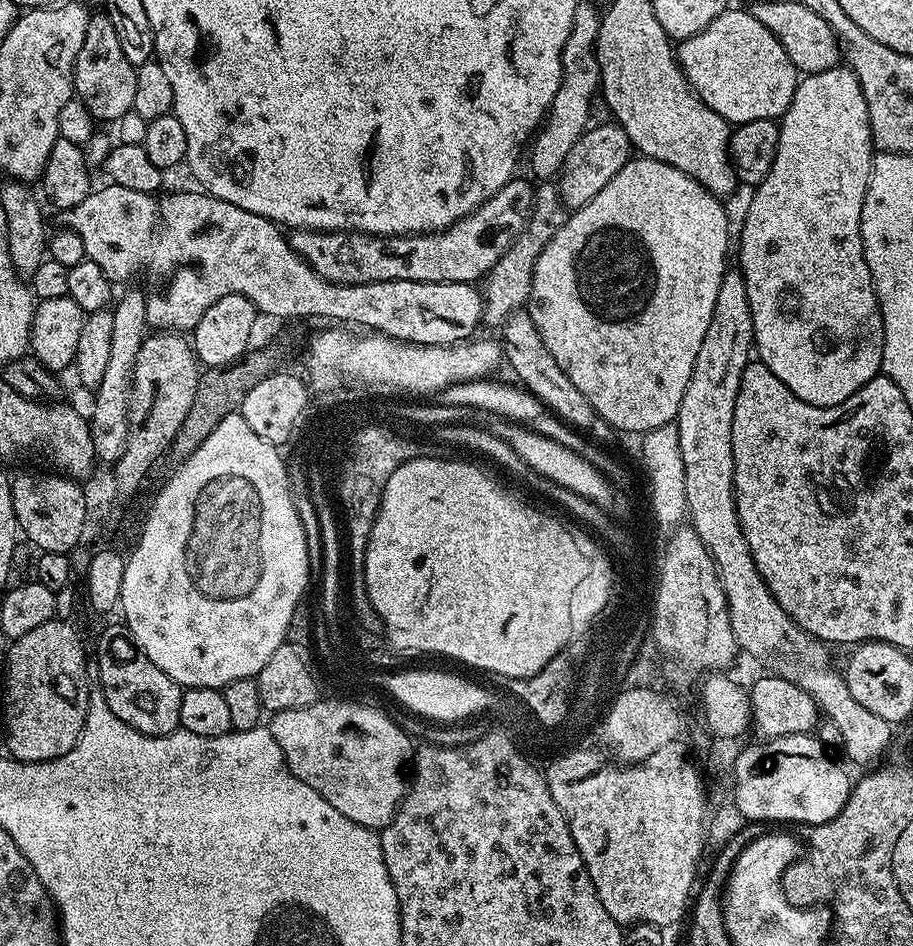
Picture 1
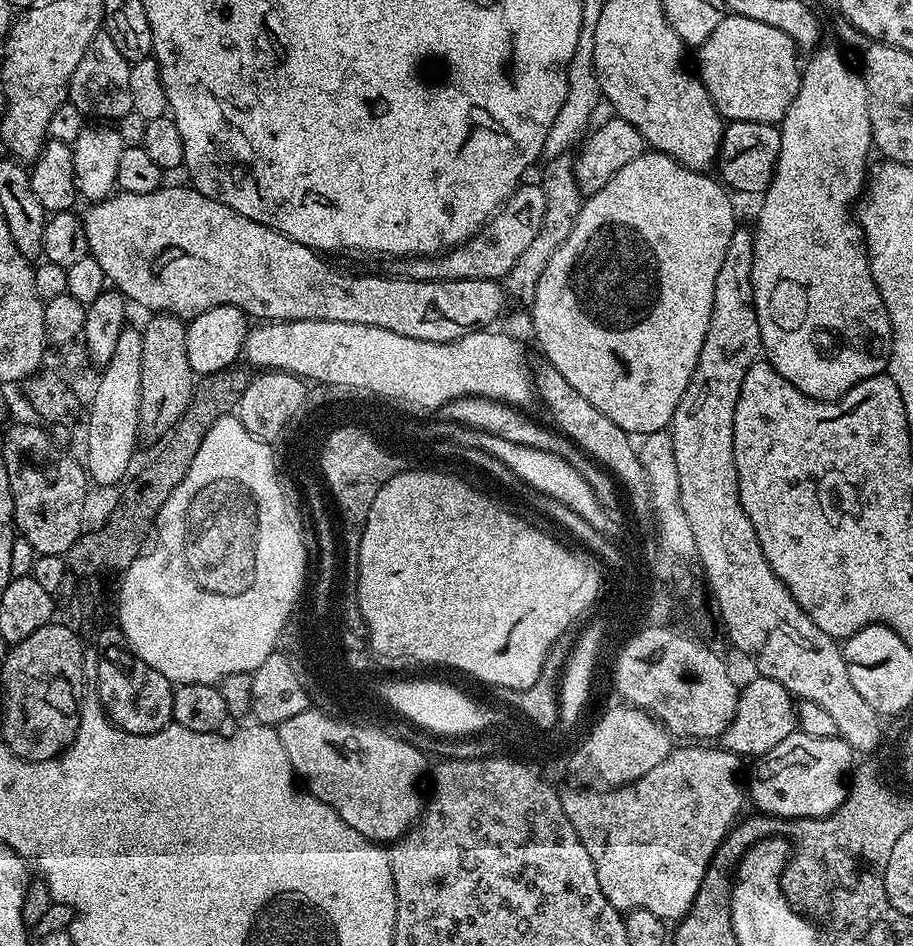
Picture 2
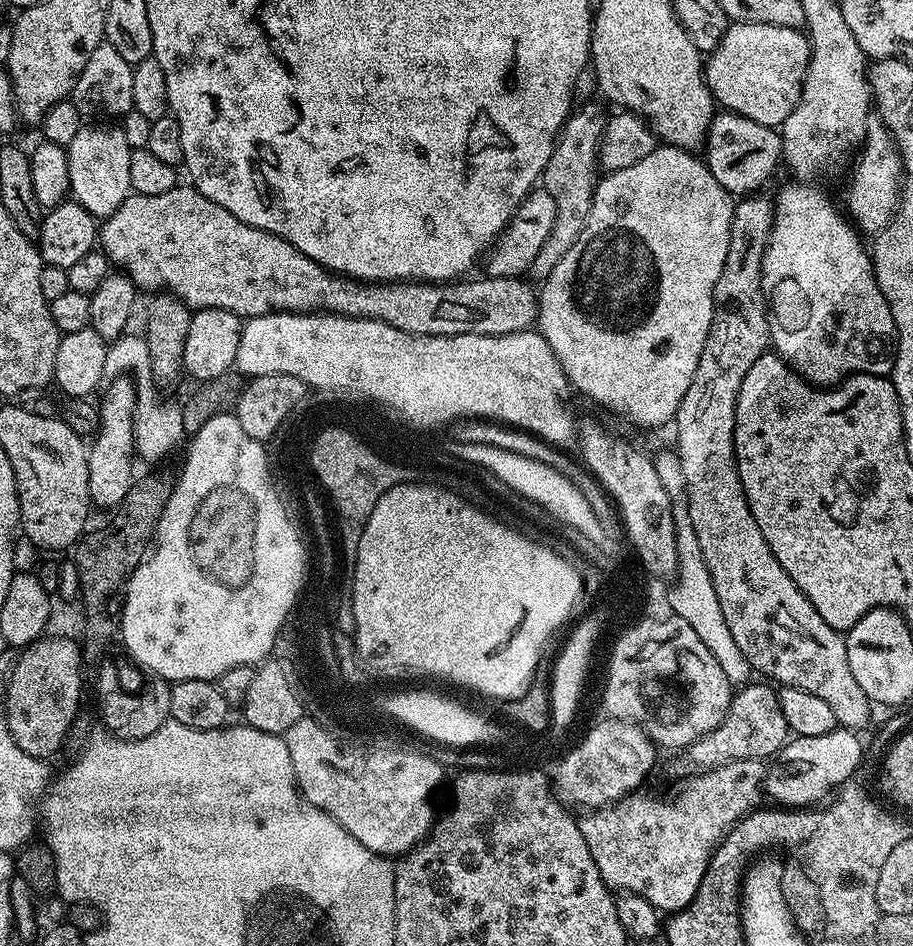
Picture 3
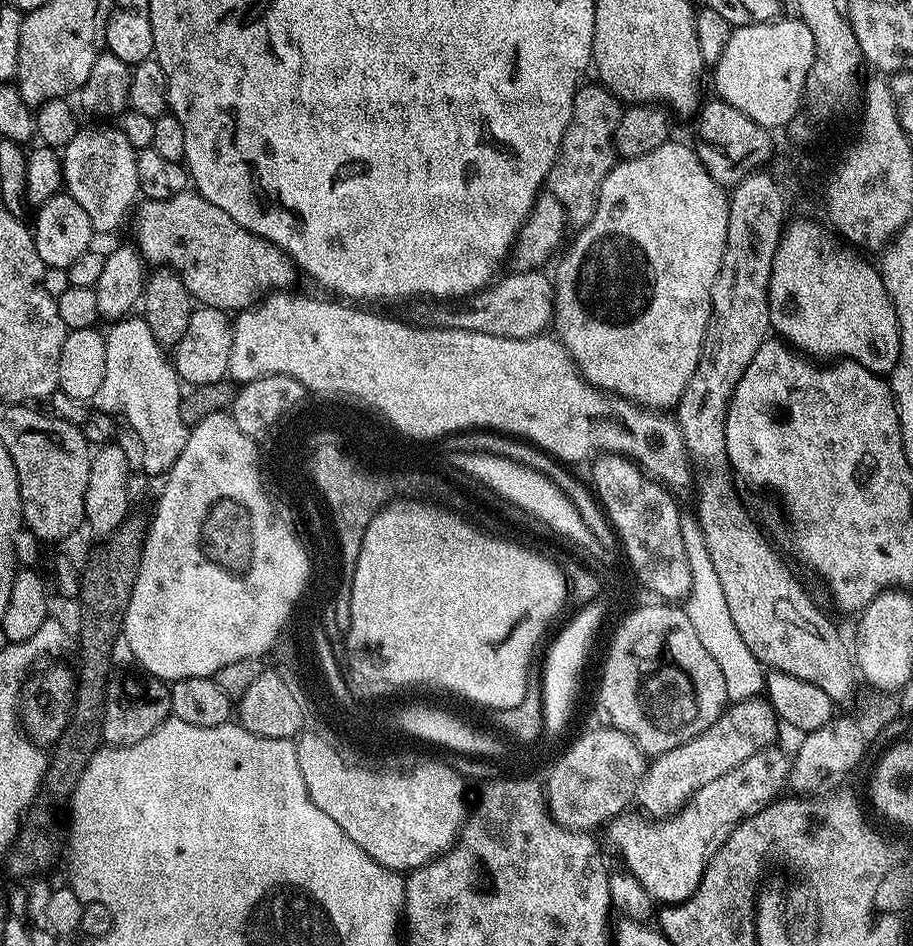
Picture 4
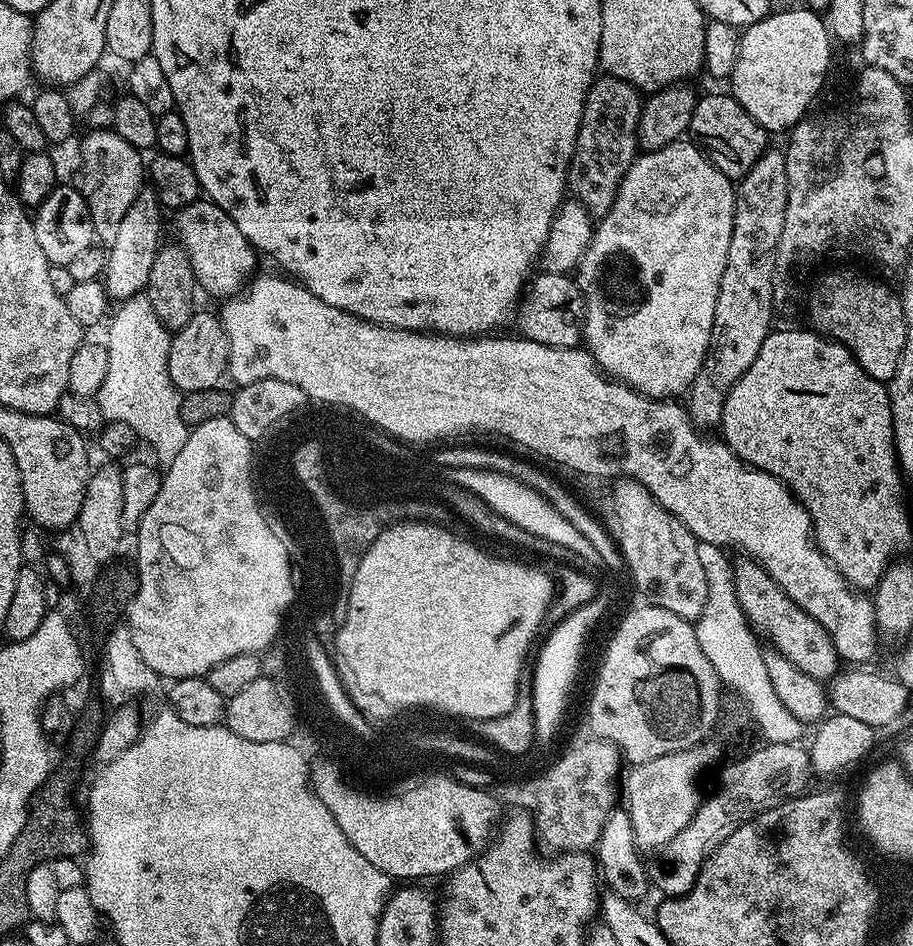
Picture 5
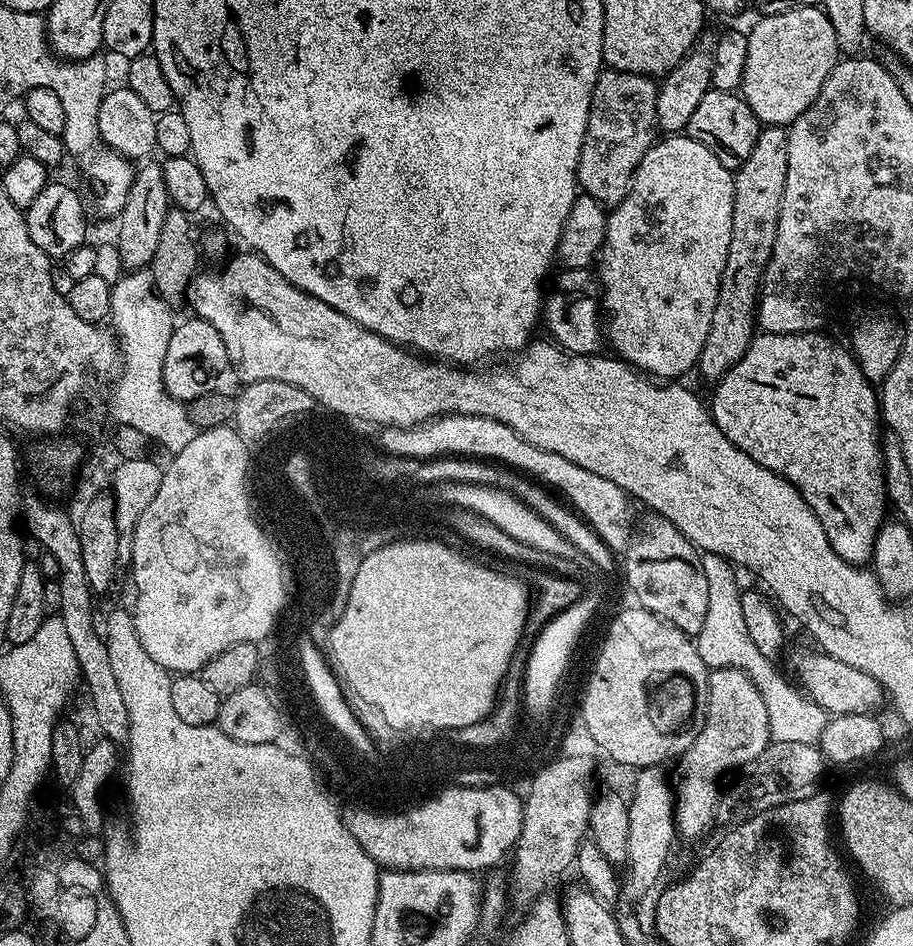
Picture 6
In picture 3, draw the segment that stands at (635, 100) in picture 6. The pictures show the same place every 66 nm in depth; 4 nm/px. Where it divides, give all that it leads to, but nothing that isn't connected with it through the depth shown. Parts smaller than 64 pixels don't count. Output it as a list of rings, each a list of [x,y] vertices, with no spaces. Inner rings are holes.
[[[584,102],[581,108],[579,105],[569,115],[563,128],[560,129],[556,148],[550,154],[550,162],[546,162],[544,167],[542,188],[543,191],[550,194],[550,198],[554,198],[556,221],[550,230],[550,238],[546,238],[546,242],[542,244],[542,250],[538,254],[538,258],[534,258],[530,269],[531,279],[537,280],[536,282],[547,280],[554,270],[554,266],[558,266],[558,262],[562,262],[566,250],[570,250],[570,246],[574,246],[574,242],[578,242],[578,234],[582,234],[588,216],[592,213],[592,199],[598,183],[596,172],[598,173],[600,145],[610,116],[609,113],[604,113],[603,106],[605,107],[605,105],[603,103],[600,103],[601,105],[588,103],[592,102]]]

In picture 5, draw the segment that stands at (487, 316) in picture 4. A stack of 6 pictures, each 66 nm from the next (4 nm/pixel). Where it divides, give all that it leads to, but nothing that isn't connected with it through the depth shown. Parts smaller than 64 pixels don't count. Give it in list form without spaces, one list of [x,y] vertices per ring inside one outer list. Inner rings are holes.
[[[541,271],[539,275],[531,277],[514,313],[514,324],[520,327],[519,335],[523,339],[542,342],[546,346],[555,348],[577,347],[582,340],[582,313],[584,312],[579,283],[566,272]]]

